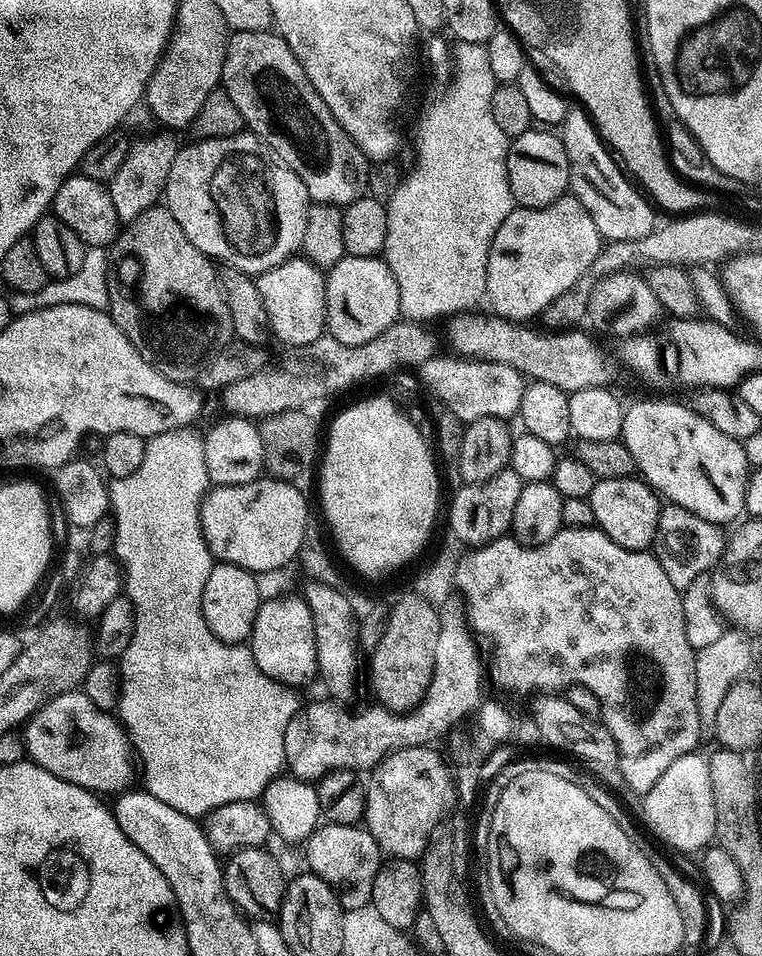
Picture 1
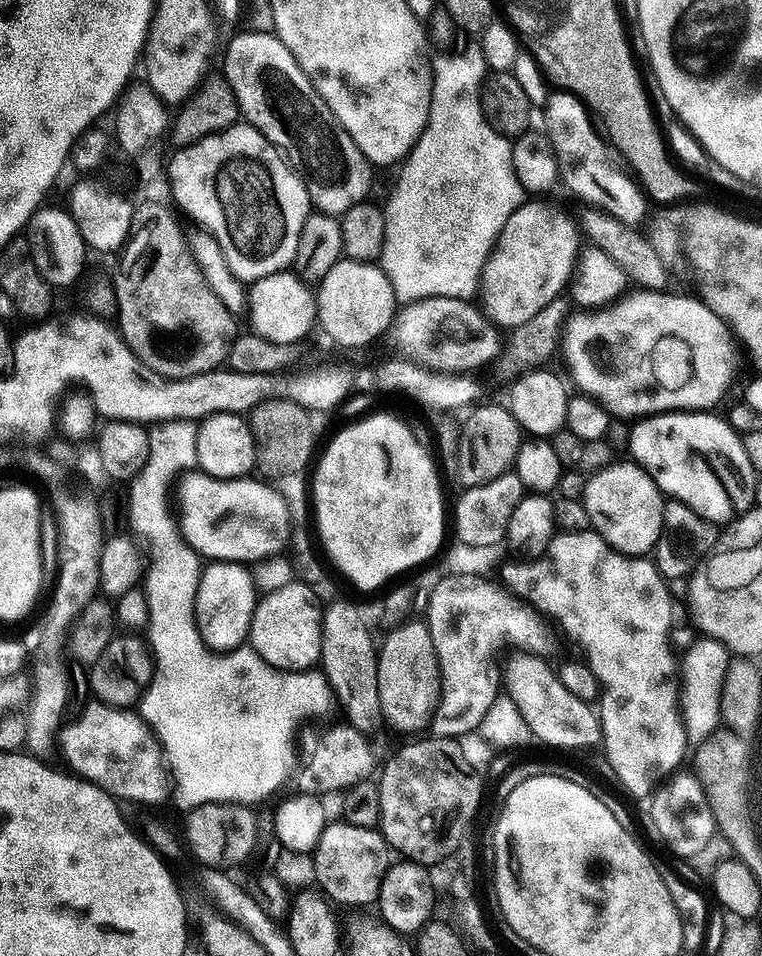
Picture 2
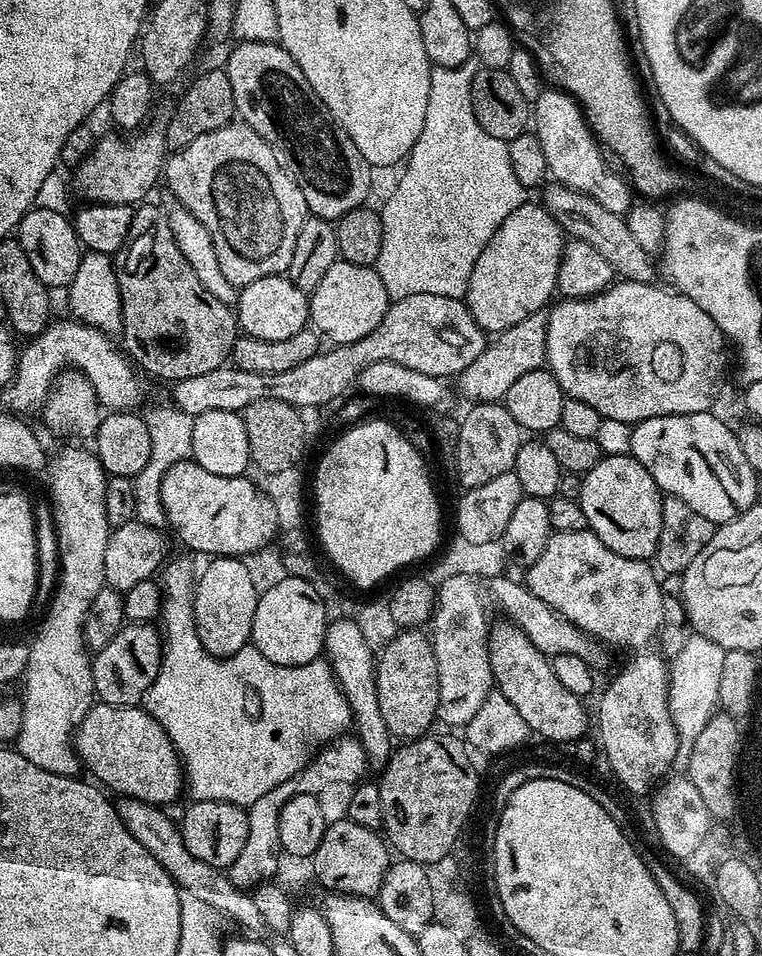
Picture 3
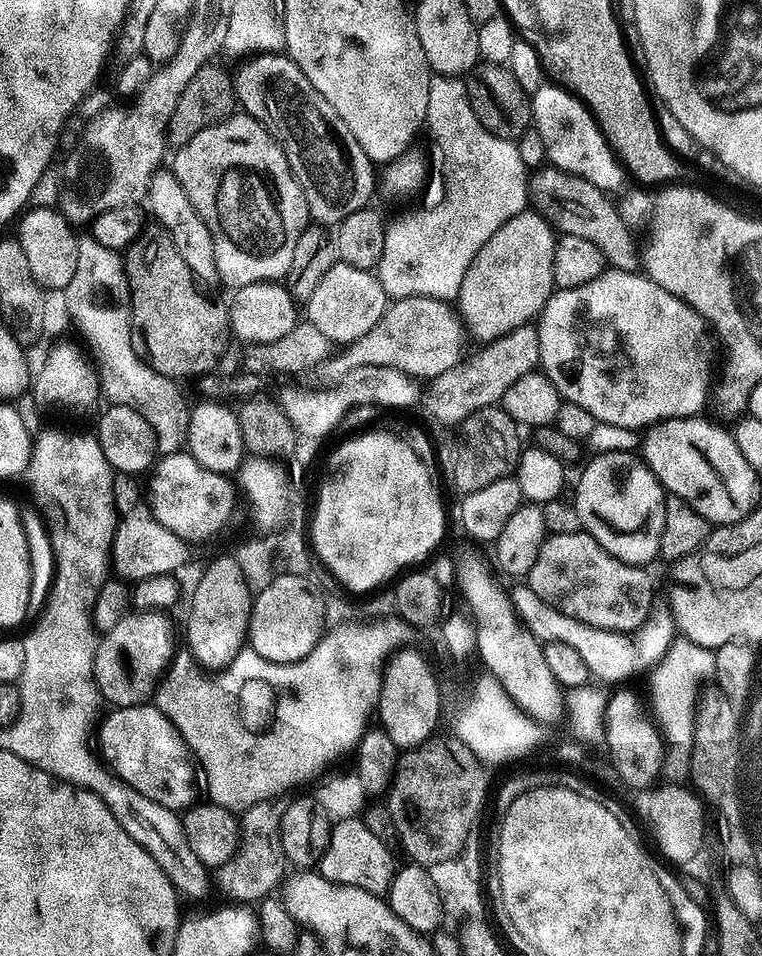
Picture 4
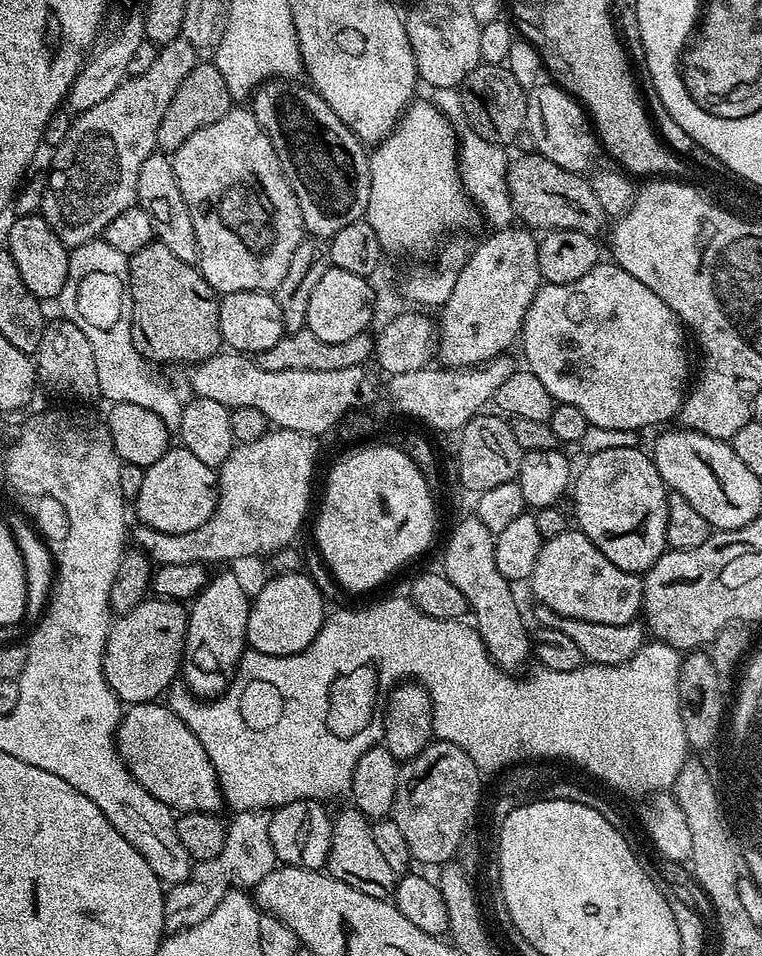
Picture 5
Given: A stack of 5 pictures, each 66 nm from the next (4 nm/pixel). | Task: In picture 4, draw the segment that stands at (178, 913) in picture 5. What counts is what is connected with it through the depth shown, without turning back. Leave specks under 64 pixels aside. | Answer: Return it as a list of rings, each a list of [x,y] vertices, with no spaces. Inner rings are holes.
[[[277,798],[263,804],[251,804],[239,817],[240,844],[232,857],[214,872],[215,887],[217,884],[221,894],[229,896],[229,901],[260,902],[271,897],[285,879],[286,861],[280,850],[280,823],[285,807],[285,801]]]

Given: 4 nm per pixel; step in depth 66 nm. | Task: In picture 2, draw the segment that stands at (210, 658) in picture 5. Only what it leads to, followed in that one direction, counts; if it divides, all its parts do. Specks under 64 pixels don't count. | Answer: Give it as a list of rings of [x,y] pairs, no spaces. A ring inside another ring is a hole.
[[[213,560],[203,565],[196,591],[196,625],[204,645],[215,652],[233,652],[249,639],[258,591],[251,571],[229,560]]]

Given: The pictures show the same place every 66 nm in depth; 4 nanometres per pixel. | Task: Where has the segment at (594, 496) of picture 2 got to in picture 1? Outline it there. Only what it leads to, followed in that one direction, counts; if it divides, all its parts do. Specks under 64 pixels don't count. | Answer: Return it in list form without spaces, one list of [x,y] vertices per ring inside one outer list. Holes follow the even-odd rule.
[[[636,476],[597,480],[594,490],[588,495],[590,506],[594,506],[595,527],[605,532],[618,546],[633,550],[648,550],[656,537],[662,500],[643,479]]]

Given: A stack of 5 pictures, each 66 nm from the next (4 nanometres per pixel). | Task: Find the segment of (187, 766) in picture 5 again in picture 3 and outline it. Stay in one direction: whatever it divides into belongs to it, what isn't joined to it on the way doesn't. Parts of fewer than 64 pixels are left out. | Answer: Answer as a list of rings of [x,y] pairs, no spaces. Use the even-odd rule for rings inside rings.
[[[93,703],[74,733],[74,748],[83,767],[89,768],[105,789],[113,788],[121,797],[169,806],[185,787],[186,776],[172,739],[143,707]]]

